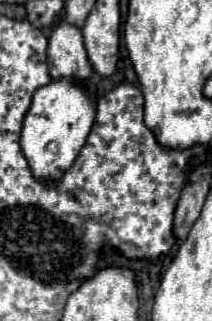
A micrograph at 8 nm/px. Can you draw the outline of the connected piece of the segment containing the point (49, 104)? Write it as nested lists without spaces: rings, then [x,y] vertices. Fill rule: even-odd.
[[[52,80],[36,90],[32,106],[26,112],[20,146],[30,164],[32,174],[40,182],[58,180],[74,164],[96,118],[96,104],[88,86],[72,80]]]

